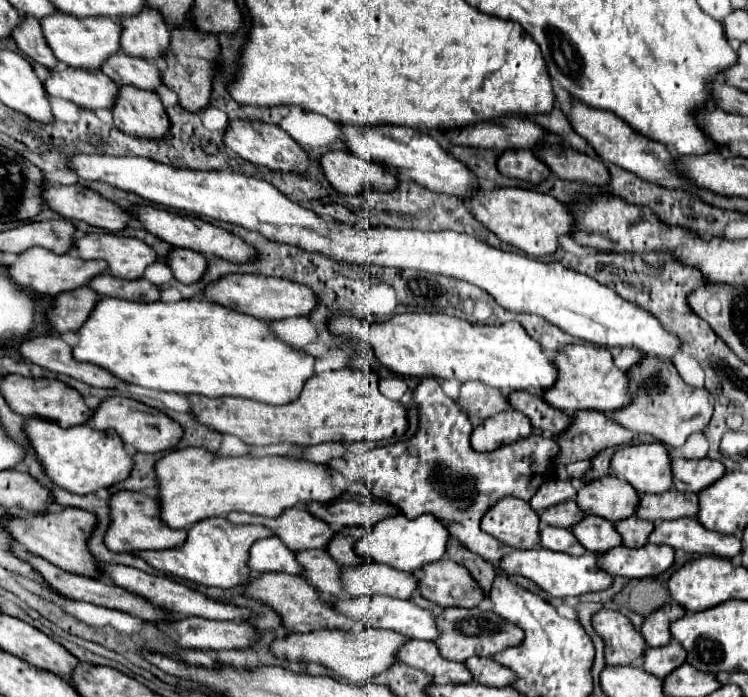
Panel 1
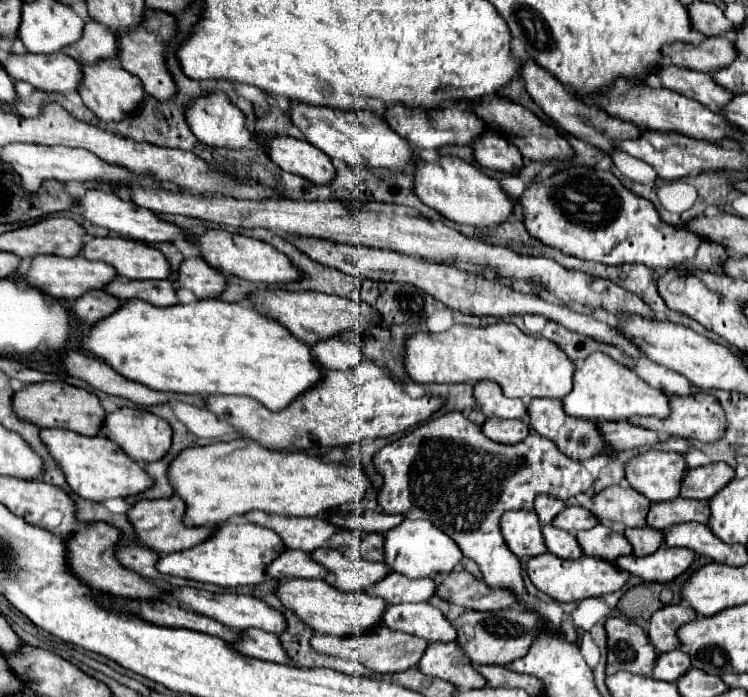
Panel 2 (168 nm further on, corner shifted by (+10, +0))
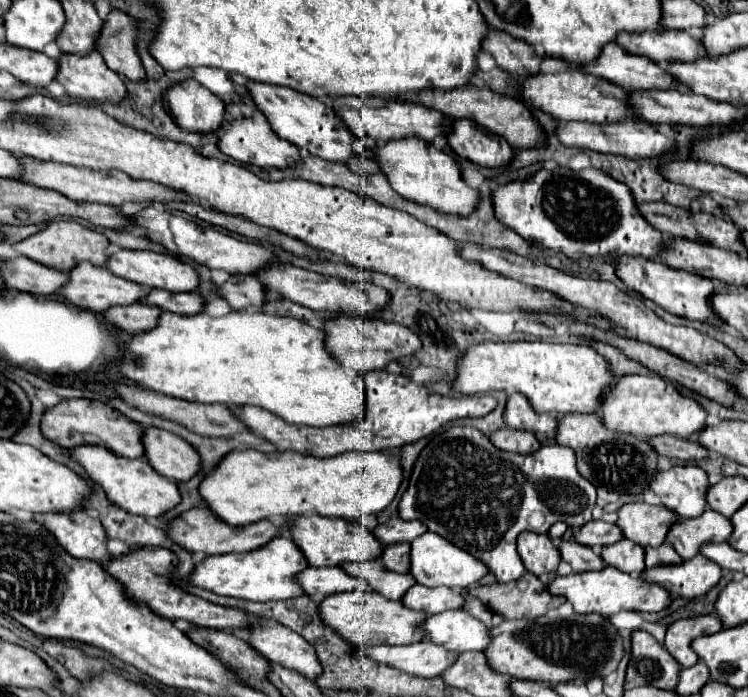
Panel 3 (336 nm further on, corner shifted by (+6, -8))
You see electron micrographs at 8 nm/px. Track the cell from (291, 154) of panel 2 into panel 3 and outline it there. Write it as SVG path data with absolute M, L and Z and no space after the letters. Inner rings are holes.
M254 111L250 117L224 121L218 133L218 147L224 155L244 163L244 165L258 165L258 167L294 167L294 163L300 163L298 147L290 141L274 135L270 125L266 123L264 115Z

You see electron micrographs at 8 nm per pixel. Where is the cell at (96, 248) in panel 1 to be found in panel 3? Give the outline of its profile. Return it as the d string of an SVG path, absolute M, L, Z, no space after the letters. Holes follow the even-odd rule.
M122 249L108 259L108 269L118 277L134 281L138 285L144 285L148 289L166 289L172 293L180 293L180 291L194 291L200 285L200 277L198 277L196 269L170 253Z

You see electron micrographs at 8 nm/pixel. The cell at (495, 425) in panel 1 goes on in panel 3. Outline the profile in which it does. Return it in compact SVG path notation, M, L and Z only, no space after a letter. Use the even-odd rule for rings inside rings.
M498 429L490 435L490 441L502 449L502 451L510 451L510 453L534 453L540 449L540 441L530 433L530 431L518 431L518 429Z

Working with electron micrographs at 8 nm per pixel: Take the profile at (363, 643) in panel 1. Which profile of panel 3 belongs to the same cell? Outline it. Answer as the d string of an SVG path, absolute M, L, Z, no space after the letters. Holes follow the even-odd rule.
M420 641L410 645L376 645L376 647L364 647L364 655L370 655L370 659L396 667L400 671L406 671L410 675L418 677L440 677L450 665L456 663L458 655L452 651L446 651L444 647L438 647L436 643Z

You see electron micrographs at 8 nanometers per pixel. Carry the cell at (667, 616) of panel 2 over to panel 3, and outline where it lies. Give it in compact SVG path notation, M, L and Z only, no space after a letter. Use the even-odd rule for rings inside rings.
M700 615L692 619L680 619L668 627L666 633L666 649L670 655L684 667L694 667L698 663L698 655L692 651L692 641L702 635L718 633L724 625L718 615Z

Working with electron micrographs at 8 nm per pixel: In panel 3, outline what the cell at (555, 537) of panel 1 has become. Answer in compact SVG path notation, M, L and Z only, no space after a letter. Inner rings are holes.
M564 541L560 547L560 553L562 553L562 559L572 565L574 573L600 571L606 567L604 559L600 557L600 553L596 549L580 545L576 541Z

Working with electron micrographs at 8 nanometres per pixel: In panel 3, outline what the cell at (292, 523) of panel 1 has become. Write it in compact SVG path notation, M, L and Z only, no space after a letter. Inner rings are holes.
M320 515L296 517L290 523L290 533L294 543L302 549L312 567L340 567L346 561L368 563L380 559L384 551L382 543L374 539L374 535L366 531L362 525L338 517L320 517Z

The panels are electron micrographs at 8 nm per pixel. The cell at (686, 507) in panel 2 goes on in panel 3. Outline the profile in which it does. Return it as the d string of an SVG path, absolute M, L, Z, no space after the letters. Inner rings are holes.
M706 509L698 519L682 519L672 529L666 541L680 553L682 559L692 559L704 543L724 543L732 535L732 521L712 509Z

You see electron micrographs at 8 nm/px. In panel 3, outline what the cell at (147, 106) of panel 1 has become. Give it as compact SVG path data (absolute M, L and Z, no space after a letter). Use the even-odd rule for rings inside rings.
M98 51L88 55L60 53L56 81L66 87L68 95L78 99L118 103L126 97L124 79L104 63Z

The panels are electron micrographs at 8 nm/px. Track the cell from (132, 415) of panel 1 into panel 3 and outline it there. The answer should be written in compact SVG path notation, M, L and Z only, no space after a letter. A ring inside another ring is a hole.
M156 427L144 429L144 449L150 465L172 481L188 481L200 471L202 459L198 451L170 431Z

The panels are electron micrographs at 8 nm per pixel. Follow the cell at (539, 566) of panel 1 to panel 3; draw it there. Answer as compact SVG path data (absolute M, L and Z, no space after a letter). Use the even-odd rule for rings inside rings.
M610 565L602 571L572 573L568 577L556 577L548 587L554 595L564 595L574 605L576 613L602 613L602 615L614 615L620 611L654 611L654 613L658 613L672 603L672 595L664 587L644 581L642 577L622 573Z

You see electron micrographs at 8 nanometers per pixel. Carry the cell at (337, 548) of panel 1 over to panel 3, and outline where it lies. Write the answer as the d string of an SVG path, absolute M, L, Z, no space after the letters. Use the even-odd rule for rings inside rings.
M394 543L384 549L382 555L384 567L390 567L390 571L408 573L410 571L410 543Z

